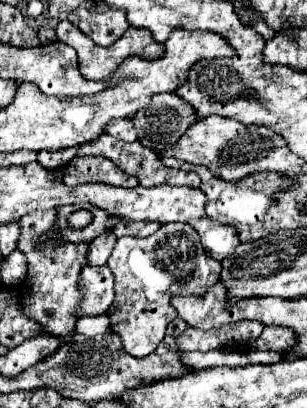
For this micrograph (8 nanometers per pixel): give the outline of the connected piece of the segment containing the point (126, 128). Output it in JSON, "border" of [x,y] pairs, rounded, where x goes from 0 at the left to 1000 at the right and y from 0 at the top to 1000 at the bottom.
{"border":[[[394,289],[394,294],[368,294],[362,304],[349,304],[349,328],[401,343],[401,348],[440,348],[446,343],[446,324],[433,309],[427,289]]]}

